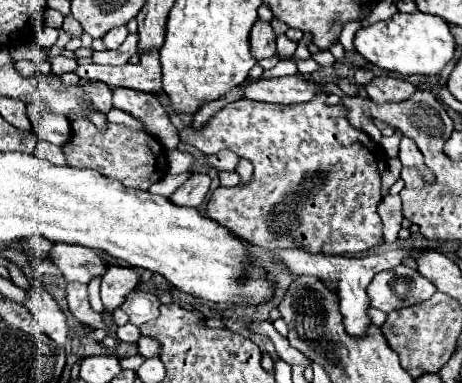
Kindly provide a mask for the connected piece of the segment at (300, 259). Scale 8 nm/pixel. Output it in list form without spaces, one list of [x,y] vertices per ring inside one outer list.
[[[275,249],[277,263],[287,265],[287,269],[295,275],[315,275],[325,283],[333,283],[339,295],[339,311],[343,313],[343,325],[345,331],[351,337],[365,337],[367,327],[371,325],[371,317],[367,309],[371,307],[369,295],[367,295],[367,285],[371,283],[373,275],[383,271],[383,269],[393,269],[401,265],[405,259],[415,257],[415,251],[411,249],[389,249],[389,251],[379,251],[379,253],[369,253],[365,257],[331,257],[323,253],[307,253],[303,249]]]

